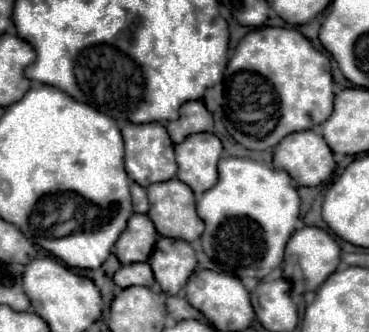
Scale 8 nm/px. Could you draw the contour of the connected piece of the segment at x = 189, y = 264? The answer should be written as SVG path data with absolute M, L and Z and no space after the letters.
M158 238L150 266L160 288L166 294L178 294L196 268L196 254L188 242Z

